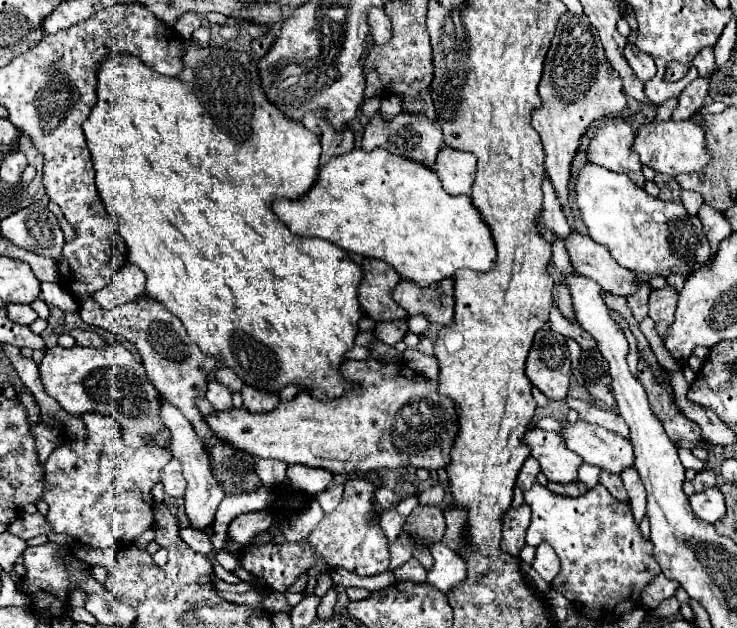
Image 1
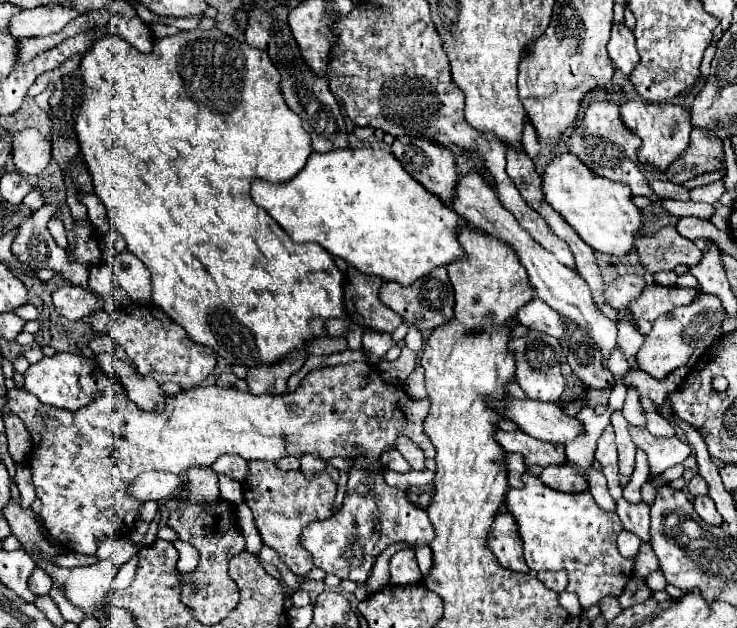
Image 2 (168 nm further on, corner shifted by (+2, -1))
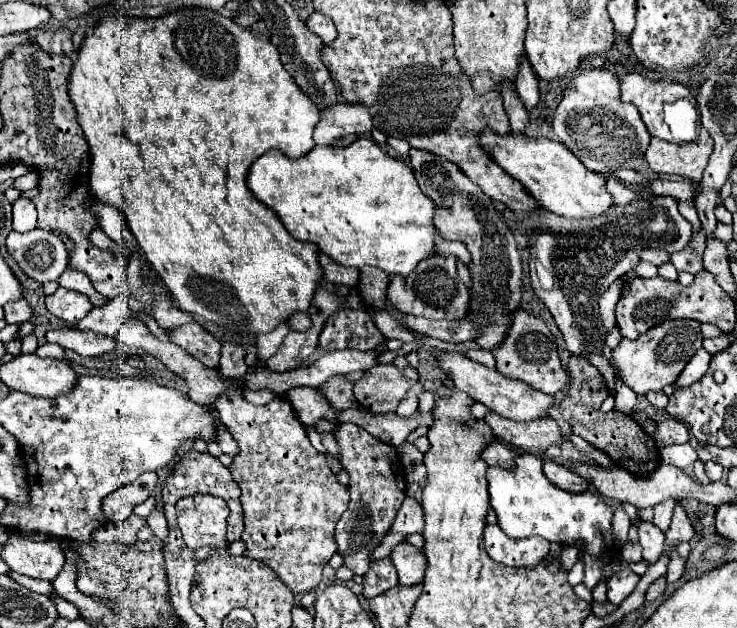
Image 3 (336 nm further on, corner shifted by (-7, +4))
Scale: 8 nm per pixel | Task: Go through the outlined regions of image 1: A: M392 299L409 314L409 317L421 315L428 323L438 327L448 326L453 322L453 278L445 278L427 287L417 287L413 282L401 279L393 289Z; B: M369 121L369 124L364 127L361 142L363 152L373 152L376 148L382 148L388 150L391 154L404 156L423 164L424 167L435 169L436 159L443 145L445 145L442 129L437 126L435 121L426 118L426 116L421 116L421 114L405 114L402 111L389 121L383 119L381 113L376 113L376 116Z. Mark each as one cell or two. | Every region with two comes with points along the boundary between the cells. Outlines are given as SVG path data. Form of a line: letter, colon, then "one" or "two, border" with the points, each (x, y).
A: one
B: one

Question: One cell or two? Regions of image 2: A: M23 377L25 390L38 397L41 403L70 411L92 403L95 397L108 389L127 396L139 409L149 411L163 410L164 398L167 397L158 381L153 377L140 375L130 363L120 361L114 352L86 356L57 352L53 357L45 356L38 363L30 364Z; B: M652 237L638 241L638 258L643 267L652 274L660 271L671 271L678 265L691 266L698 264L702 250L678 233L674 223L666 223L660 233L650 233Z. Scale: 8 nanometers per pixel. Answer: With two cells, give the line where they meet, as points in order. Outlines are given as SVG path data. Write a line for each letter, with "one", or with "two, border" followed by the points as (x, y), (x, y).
A: two, border (94, 355), (94, 359), (110, 375), (118, 379), (126, 395)
B: one

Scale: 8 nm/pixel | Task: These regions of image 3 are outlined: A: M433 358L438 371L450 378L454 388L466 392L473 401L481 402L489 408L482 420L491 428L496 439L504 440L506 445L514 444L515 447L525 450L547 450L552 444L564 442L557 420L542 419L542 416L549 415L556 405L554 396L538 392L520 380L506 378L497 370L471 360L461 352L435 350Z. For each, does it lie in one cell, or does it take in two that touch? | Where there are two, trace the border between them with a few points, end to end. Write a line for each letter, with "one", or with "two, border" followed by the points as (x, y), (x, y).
A: two, border (489, 411), (495, 411), (518, 422), (525, 422), (529, 419), (541, 419)

